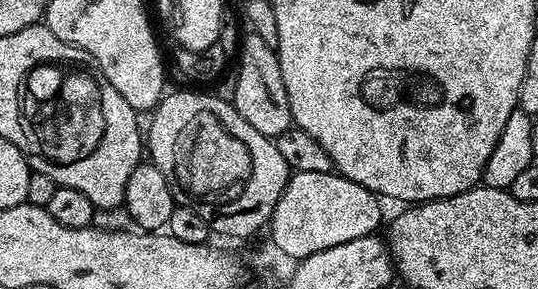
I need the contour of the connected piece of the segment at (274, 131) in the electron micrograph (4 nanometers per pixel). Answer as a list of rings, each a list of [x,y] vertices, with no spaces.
[[[244,32],[243,42],[239,45],[239,74],[235,77],[236,111],[249,123],[249,127],[261,131],[261,135],[272,139],[279,137],[293,122],[289,111],[289,95],[285,92],[285,79],[281,79],[281,63],[276,46],[265,43],[261,35]]]

